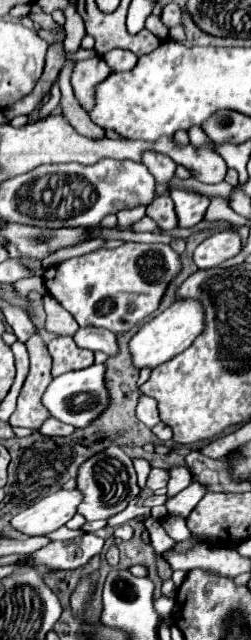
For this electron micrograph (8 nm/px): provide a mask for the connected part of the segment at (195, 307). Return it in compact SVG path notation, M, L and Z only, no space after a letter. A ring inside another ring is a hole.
M194 298L176 300L168 310L164 310L156 318L152 318L148 324L144 324L132 336L130 352L132 352L132 358L134 358L134 366L138 366L138 368L144 368L144 366L156 368L156 366L168 362L170 358L184 352L196 340L196 336L202 334L204 326L206 326L204 308L198 300L194 300Z

